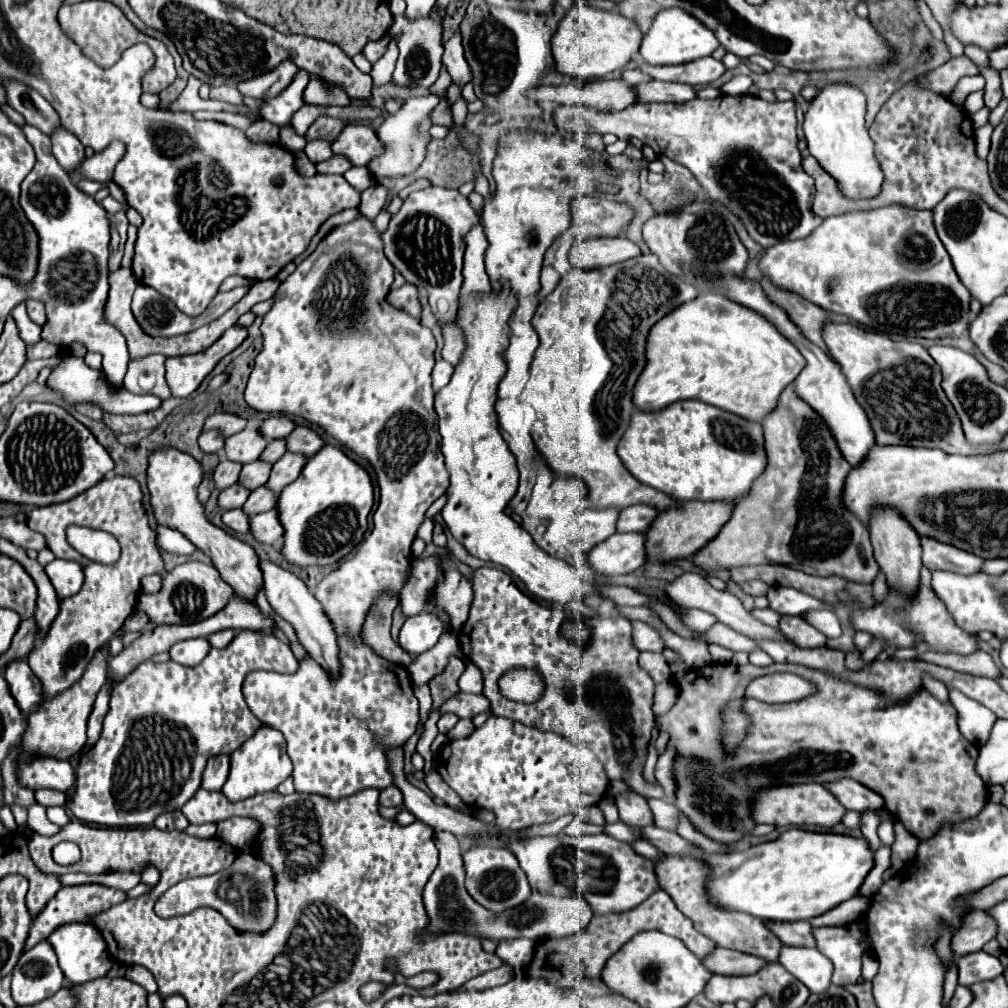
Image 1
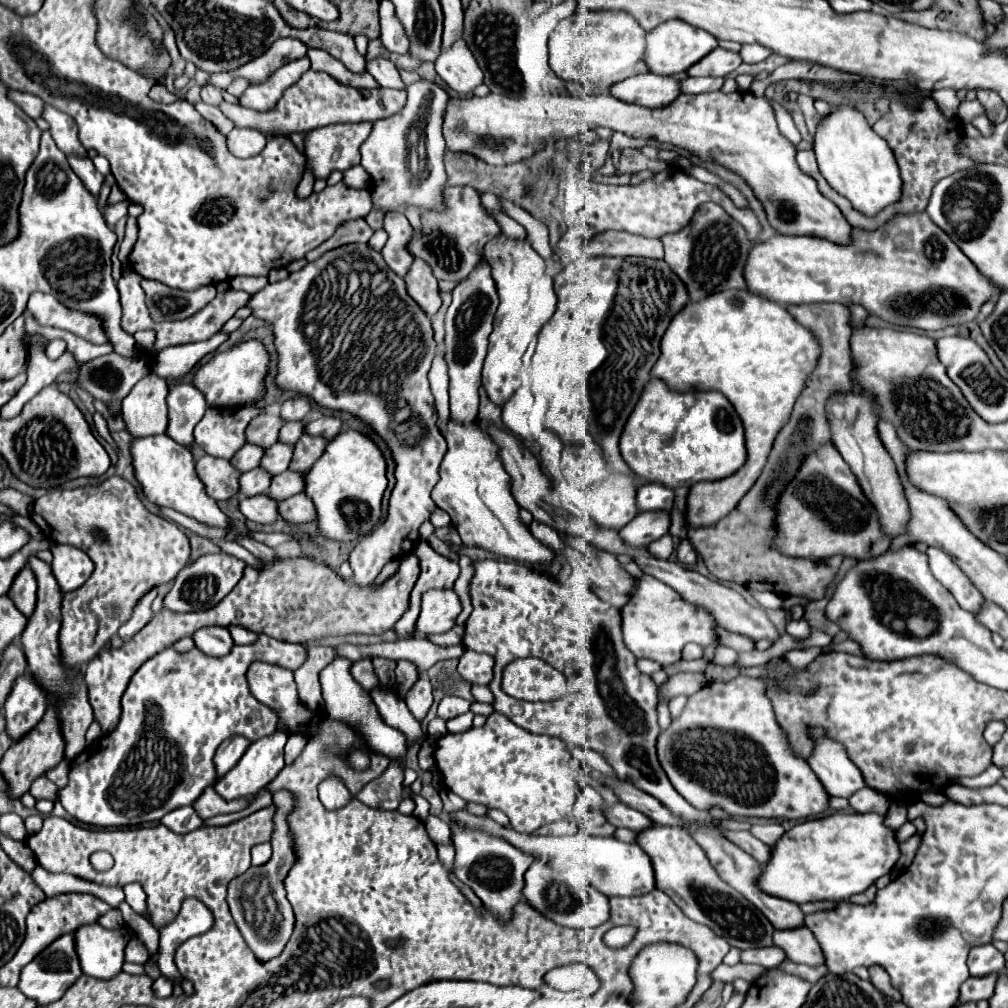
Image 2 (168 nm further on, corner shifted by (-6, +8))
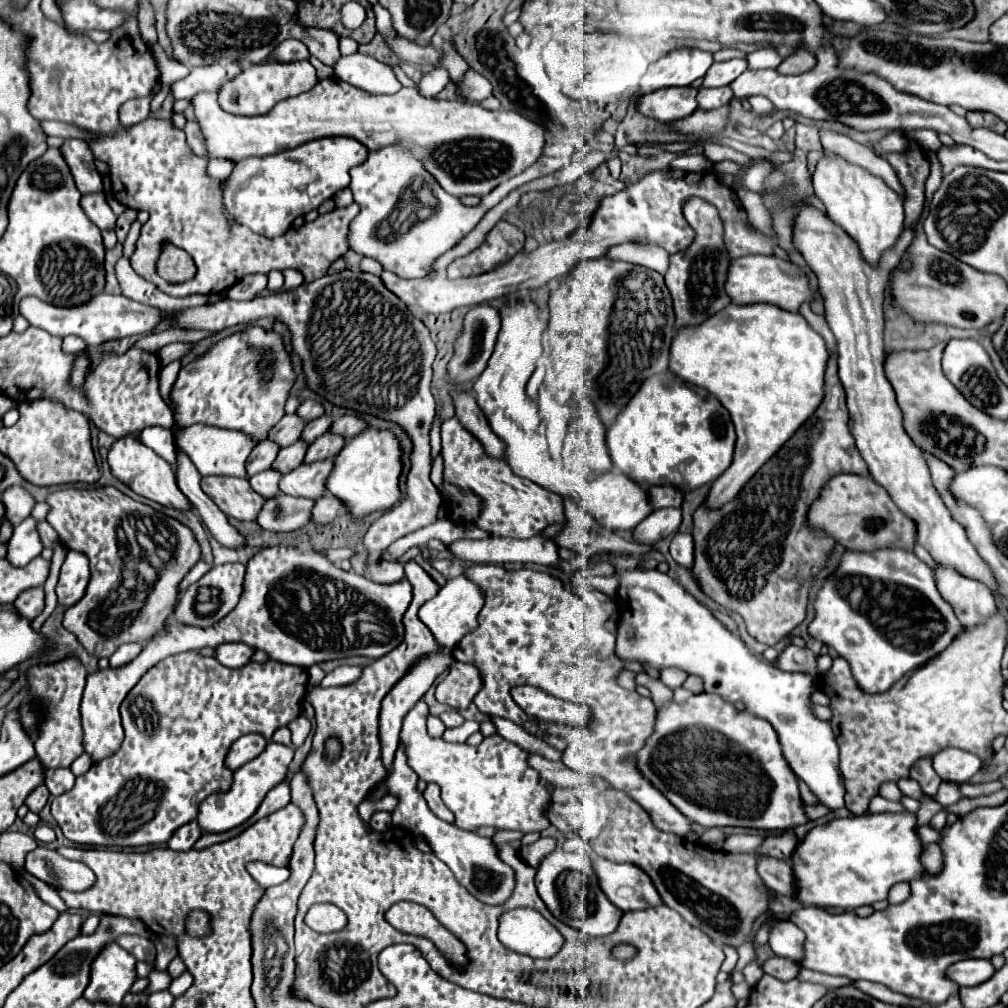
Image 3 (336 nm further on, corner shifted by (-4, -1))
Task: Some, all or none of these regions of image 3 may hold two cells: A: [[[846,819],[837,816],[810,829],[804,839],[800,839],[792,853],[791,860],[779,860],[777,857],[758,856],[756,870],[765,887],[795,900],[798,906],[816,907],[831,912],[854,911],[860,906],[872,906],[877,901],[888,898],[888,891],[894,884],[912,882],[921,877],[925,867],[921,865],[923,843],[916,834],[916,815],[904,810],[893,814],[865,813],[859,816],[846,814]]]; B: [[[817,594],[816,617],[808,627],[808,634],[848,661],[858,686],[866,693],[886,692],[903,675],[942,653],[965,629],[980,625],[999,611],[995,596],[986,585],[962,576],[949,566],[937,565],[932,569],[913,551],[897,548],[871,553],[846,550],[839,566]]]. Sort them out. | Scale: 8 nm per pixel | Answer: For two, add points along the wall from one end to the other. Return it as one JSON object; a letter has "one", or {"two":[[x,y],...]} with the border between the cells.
{"A":{"two":[[791,860],[794,889],[792,898]]},"B":{"two":[[933,569],[937,591],[951,606],[957,620],[965,628]]}}

